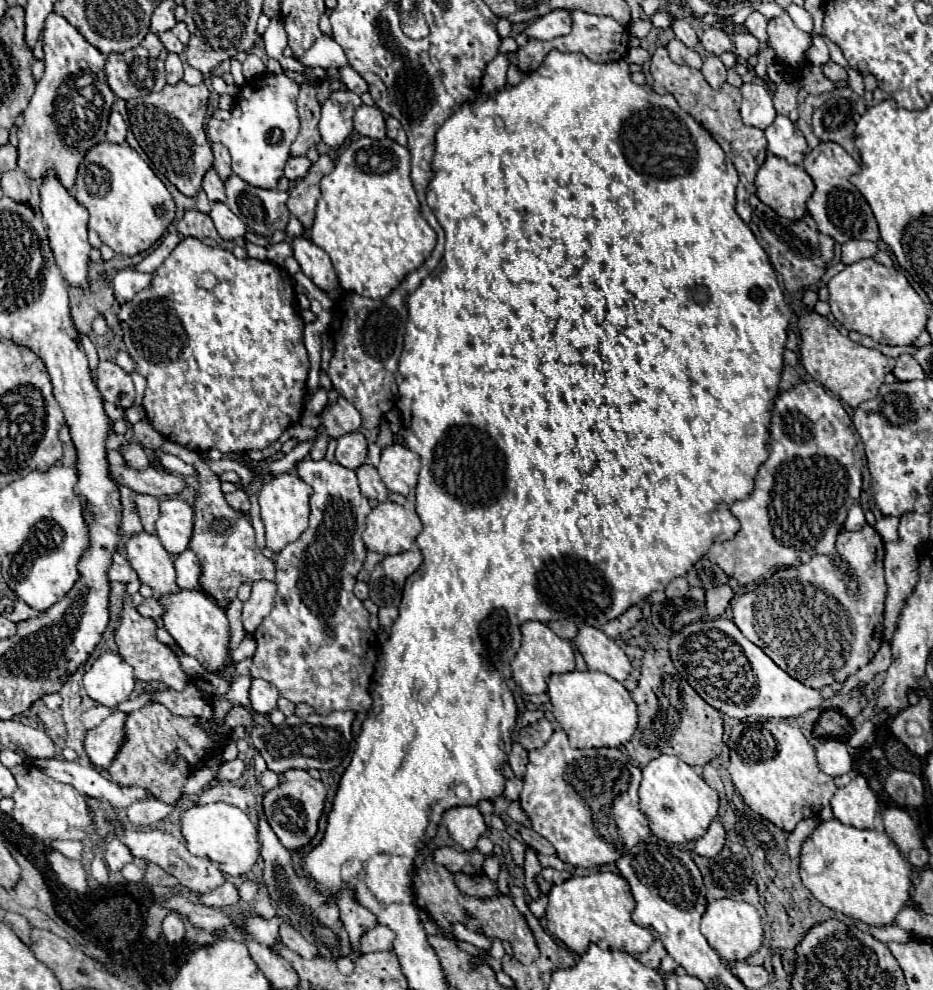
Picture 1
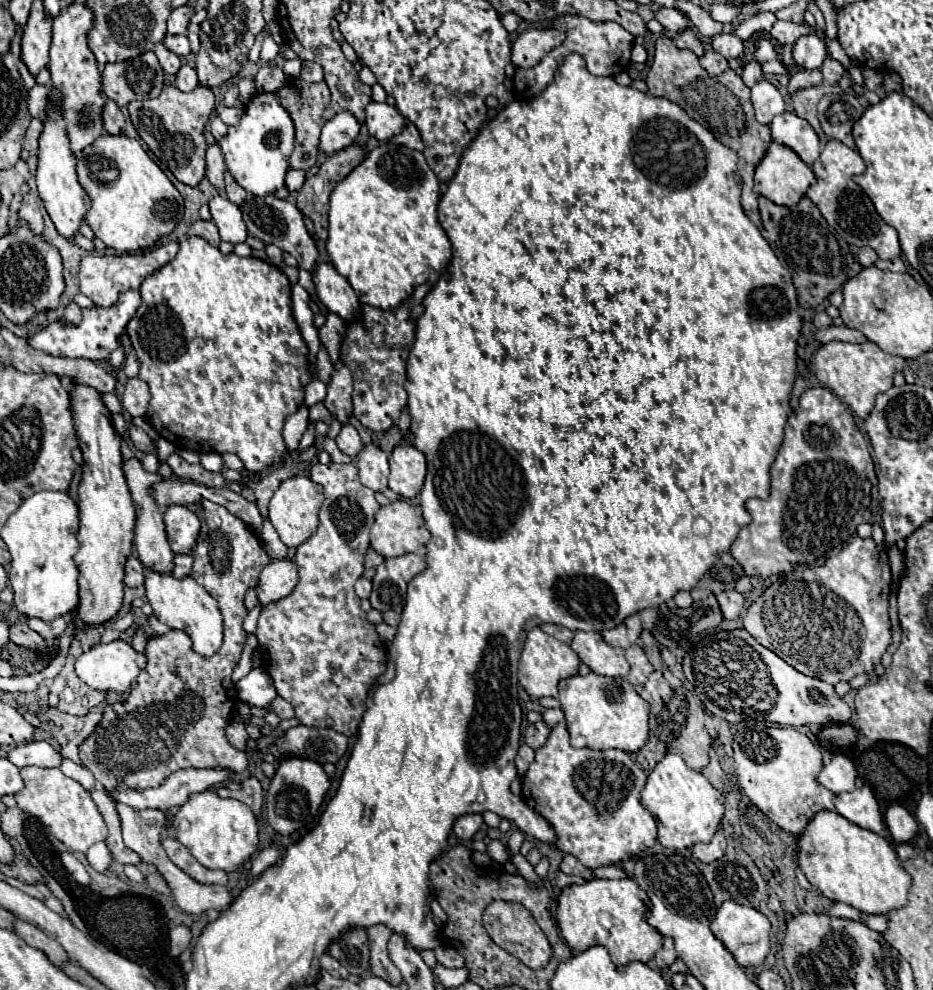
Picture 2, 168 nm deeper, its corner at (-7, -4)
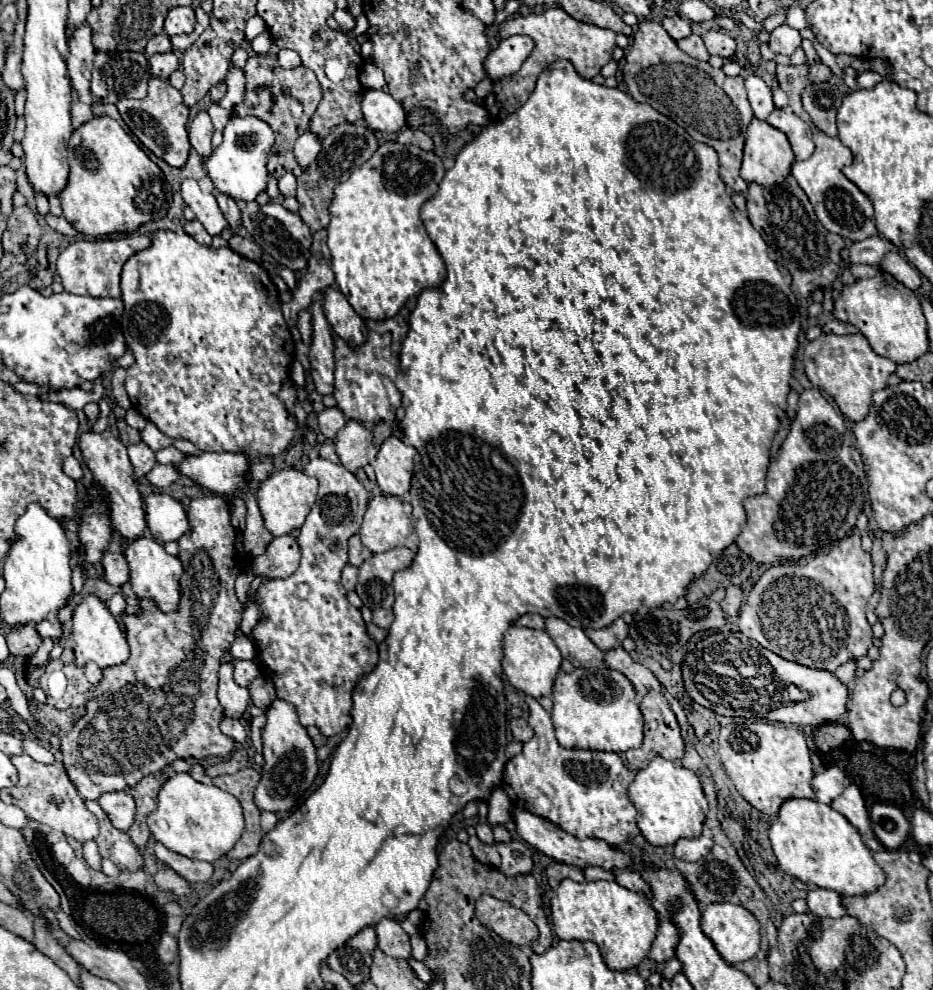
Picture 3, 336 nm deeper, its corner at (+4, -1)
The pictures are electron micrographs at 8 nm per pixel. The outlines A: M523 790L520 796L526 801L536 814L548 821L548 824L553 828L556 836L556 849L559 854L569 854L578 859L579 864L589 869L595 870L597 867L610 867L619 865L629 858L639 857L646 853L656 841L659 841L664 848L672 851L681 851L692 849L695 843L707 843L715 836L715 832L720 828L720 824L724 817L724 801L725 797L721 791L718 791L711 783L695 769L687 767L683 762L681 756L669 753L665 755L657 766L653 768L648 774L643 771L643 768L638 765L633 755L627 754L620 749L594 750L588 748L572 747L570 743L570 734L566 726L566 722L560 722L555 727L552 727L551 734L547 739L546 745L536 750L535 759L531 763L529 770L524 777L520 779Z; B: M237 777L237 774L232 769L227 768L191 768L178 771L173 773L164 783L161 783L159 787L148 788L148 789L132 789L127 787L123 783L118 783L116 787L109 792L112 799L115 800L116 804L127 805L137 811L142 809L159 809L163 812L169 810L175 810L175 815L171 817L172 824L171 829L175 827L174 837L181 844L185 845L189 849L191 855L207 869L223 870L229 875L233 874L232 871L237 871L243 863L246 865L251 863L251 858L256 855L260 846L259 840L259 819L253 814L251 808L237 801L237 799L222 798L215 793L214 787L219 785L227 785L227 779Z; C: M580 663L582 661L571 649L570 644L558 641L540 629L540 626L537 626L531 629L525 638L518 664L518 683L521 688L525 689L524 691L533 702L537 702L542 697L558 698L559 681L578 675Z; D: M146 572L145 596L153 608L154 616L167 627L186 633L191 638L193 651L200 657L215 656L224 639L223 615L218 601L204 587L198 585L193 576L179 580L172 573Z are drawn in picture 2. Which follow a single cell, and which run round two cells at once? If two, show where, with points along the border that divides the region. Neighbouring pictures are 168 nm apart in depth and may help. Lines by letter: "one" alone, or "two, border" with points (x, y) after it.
A: two, border (648, 774), (644, 787), (640, 791), (639, 799), (656, 824), (657, 840)
B: two, border (212, 789), (194, 792), (182, 805), (174, 809)
C: one
D: one

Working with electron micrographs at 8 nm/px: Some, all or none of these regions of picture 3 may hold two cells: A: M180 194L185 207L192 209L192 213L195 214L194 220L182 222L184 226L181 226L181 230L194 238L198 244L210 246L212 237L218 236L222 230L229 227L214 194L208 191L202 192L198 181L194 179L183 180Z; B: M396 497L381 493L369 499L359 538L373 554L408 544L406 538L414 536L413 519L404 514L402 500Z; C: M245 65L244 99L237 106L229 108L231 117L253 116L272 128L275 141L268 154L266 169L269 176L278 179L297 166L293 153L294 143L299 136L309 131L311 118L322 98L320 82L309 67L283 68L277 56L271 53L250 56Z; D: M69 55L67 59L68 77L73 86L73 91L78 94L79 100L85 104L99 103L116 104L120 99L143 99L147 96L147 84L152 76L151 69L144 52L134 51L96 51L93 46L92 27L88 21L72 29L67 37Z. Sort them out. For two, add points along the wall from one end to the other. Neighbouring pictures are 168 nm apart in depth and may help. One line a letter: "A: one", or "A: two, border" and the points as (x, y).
A: two, border (195, 219), (203, 227), (212, 236)
B: one
C: one
D: two, border (96, 51), (93, 56), (90, 77), (88, 79), (88, 89), (95, 100)

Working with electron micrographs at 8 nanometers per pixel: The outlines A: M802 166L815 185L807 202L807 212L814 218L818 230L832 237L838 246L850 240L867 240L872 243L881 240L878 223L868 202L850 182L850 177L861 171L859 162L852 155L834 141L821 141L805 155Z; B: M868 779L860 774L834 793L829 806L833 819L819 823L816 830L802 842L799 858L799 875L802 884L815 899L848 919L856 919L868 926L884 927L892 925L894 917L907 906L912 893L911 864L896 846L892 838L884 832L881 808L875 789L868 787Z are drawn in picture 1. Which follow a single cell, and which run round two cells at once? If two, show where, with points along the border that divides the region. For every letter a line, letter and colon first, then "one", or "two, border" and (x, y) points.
A: one
B: two, border (834, 818), (837, 818), (844, 824), (857, 828), (883, 830)

